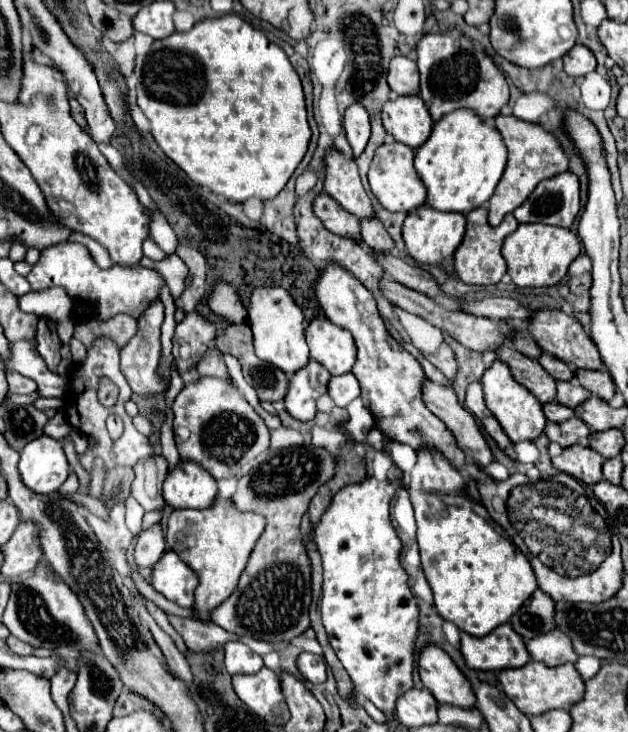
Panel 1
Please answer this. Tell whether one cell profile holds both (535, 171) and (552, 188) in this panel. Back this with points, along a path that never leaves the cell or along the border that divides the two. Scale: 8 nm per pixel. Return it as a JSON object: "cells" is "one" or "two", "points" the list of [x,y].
{"cells":"two","points":[[513,213],[516,208],[519,208],[528,199],[528,196],[532,194],[542,180],[553,178],[569,169]]}

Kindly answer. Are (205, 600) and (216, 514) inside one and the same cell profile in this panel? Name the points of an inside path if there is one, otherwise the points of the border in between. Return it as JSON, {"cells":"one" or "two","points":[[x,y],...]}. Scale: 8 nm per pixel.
{"cells":"one","points":[[203,597],[211,588],[225,546]]}

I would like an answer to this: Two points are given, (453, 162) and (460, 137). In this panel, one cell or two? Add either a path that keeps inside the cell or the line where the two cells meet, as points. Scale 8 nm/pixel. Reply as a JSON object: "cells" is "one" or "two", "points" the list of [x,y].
{"cells":"one","points":[[467,153]]}

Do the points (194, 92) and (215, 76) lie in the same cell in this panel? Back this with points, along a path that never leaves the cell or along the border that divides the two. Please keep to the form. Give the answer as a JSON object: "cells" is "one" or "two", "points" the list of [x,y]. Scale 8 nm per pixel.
{"cells":"one","points":[[208,87]]}

